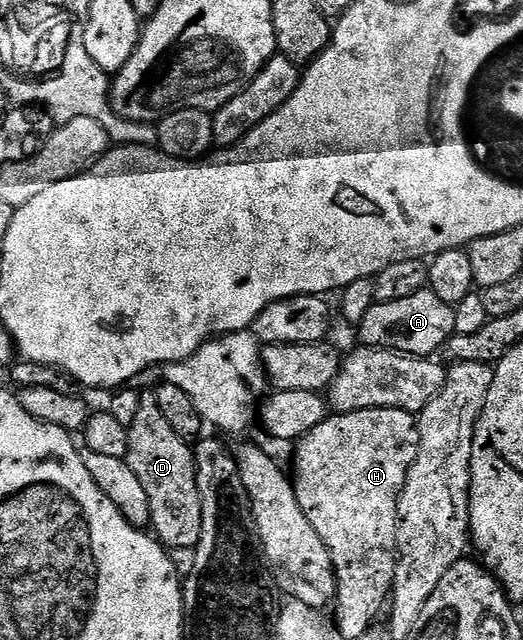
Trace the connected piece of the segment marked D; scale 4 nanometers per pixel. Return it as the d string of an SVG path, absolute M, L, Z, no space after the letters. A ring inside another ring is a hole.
M153 391L141 393L140 408L136 419L128 429L128 450L125 454L126 465L140 478L144 494L148 494L150 507L149 527L159 544L167 550L186 548L192 550L200 542L202 529L202 507L200 490L196 490L196 470L191 445L182 439L160 414Z

